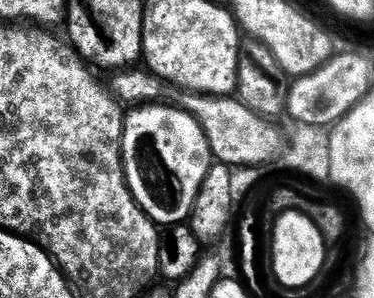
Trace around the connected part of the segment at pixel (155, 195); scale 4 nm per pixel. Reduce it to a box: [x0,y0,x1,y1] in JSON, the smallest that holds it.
[121,103,211,227]

